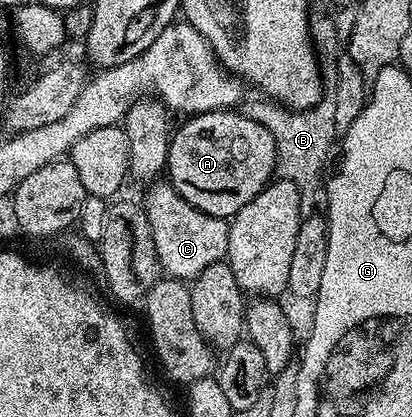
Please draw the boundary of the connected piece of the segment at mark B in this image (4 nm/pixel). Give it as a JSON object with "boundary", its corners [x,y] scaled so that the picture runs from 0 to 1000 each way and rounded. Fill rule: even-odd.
{"boundary":[[[808,38],[767,43],[755,53],[760,115],[769,125],[801,132],[806,141],[779,149],[779,192],[786,197],[786,225],[772,245],[743,261],[704,261],[697,254],[650,237],[631,242],[590,245],[583,257],[587,276],[612,290],[641,300],[655,314],[672,357],[667,422],[677,432],[714,439],[723,448],[731,484],[767,475],[777,463],[777,420],[786,405],[796,367],[811,353],[820,312],[816,307],[816,242],[818,209],[823,209],[823,161],[811,139],[830,122],[830,101],[816,84],[816,60]],[[816,324],[816,331],[811,333]]]}

